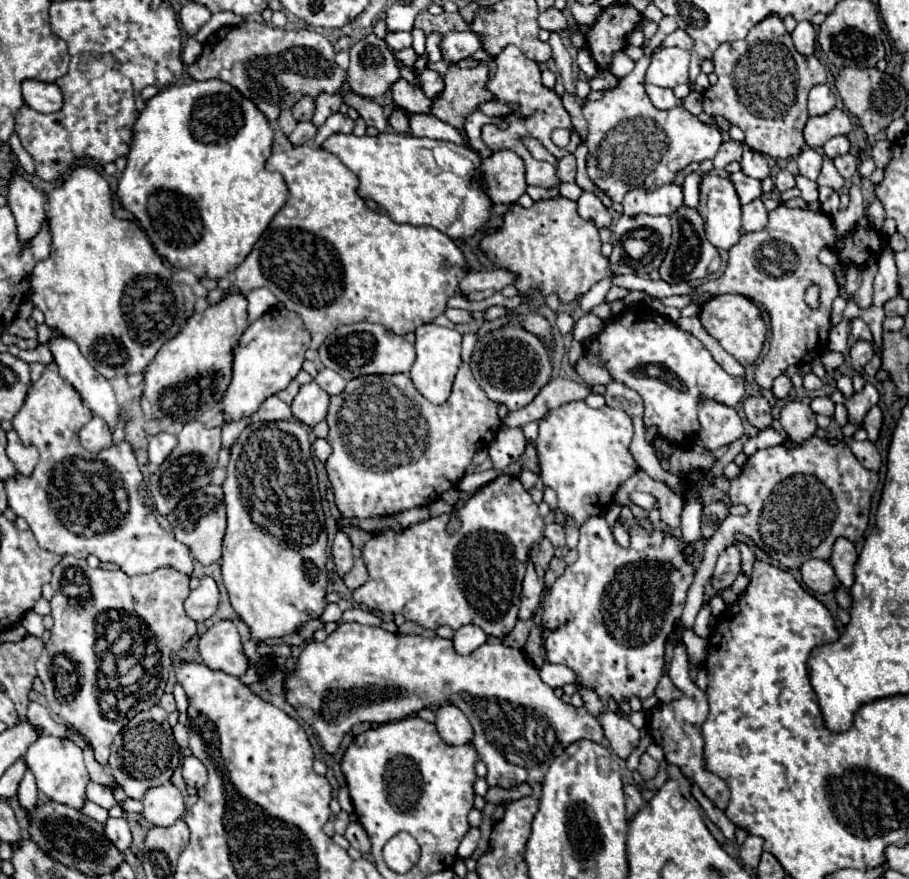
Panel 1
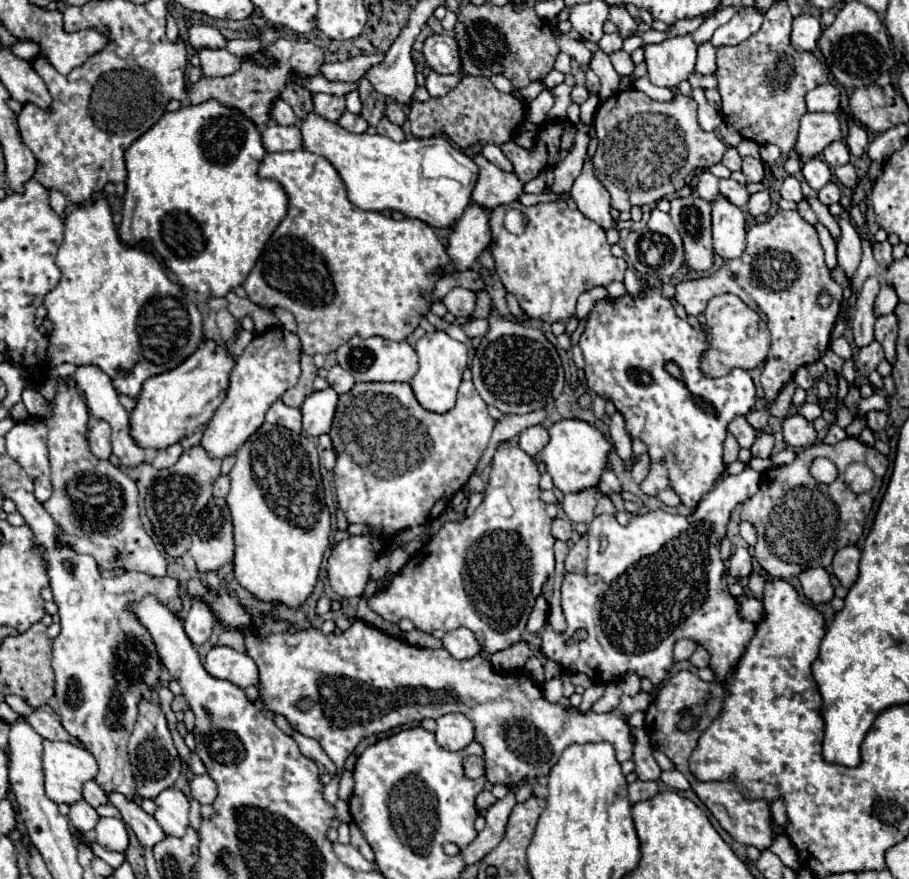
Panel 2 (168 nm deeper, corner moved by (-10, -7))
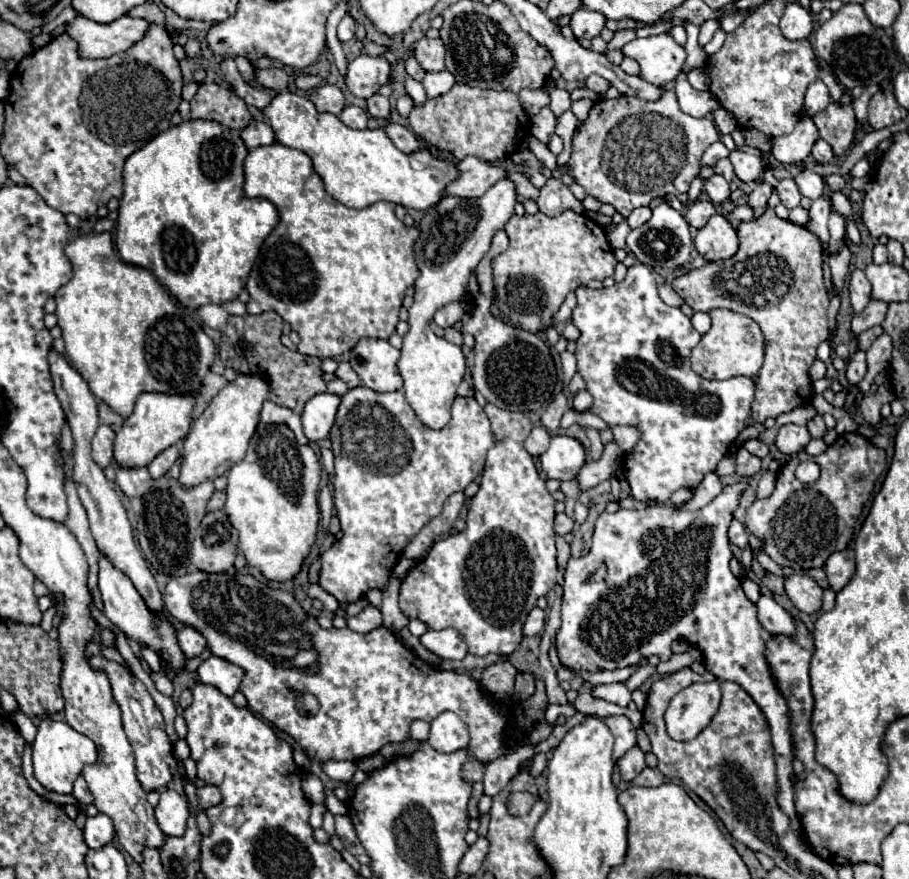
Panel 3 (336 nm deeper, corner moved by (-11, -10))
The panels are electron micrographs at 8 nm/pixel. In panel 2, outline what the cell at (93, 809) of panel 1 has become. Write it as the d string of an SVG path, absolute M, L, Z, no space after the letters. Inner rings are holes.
M77 801L77 803L71 805L69 821L71 821L71 825L77 827L79 831L83 831L83 833L93 831L97 819L99 819L97 811L95 811L87 801Z

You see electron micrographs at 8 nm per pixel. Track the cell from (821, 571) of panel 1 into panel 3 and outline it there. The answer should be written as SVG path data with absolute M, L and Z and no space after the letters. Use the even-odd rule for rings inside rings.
M792 574L792 576L786 578L784 588L786 588L788 598L794 602L794 606L800 612L812 614L812 612L820 610L822 590L820 590L820 586L816 584L814 578L804 576L804 574Z

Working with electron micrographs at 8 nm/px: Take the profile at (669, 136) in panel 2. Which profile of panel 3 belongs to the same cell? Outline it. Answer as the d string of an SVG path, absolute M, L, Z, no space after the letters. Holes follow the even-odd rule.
M674 90L664 92L656 102L644 102L640 98L628 96L620 96L616 100L602 98L590 110L586 124L580 126L574 134L568 166L572 166L572 176L586 190L586 194L592 194L600 202L612 204L616 212L628 218L634 208L648 206L654 198L688 192L690 180L700 172L700 158L704 150L716 140L718 132L714 120L710 116L694 118L690 114L684 114L678 106Z

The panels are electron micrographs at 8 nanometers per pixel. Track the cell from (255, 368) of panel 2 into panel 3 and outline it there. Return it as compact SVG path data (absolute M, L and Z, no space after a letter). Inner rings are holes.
M264 372L238 374L236 380L228 382L206 406L206 410L192 424L186 440L184 440L184 460L182 460L182 486L190 488L206 478L214 480L228 472L236 462L240 462L246 454L248 442L258 426L260 410L264 400L268 398L268 376Z

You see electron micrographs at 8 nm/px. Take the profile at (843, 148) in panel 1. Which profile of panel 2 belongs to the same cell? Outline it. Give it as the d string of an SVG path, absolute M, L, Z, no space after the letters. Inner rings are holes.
M833 141L831 145L827 145L827 147L823 149L821 157L823 157L823 161L825 161L831 169L835 169L835 167L839 167L839 165L849 163L849 149L847 149L847 145L845 145L843 141Z

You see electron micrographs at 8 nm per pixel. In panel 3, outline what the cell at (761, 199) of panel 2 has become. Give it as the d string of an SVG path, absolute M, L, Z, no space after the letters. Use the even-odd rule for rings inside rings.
M760 182L760 184L748 194L748 206L750 206L752 210L756 210L756 212L764 210L764 208L768 206L768 198L770 198L770 194L772 194L772 186Z

